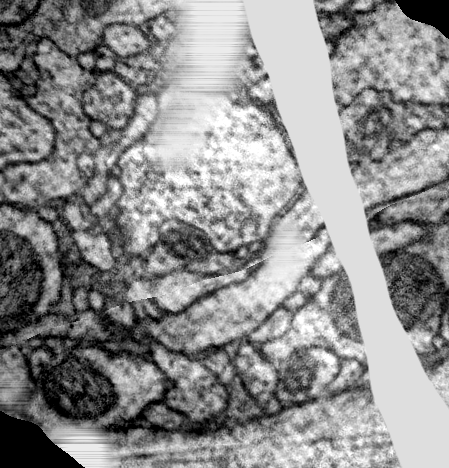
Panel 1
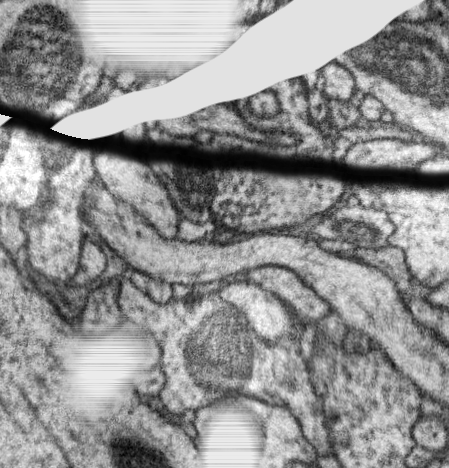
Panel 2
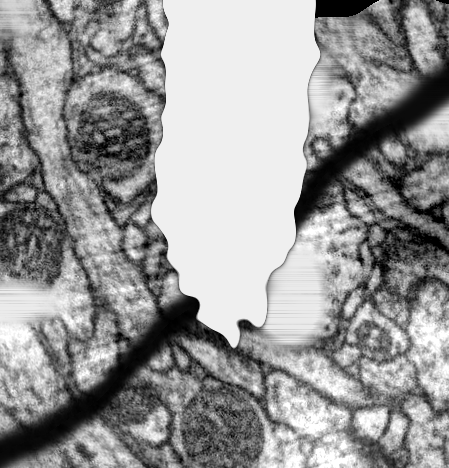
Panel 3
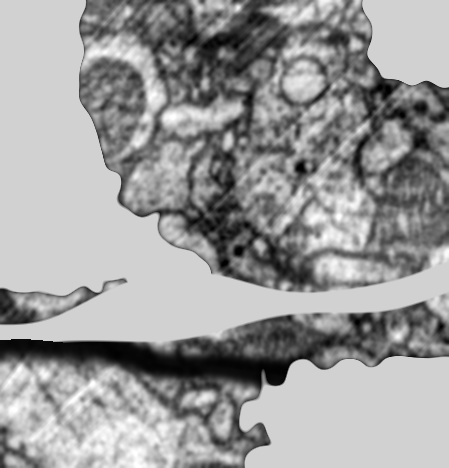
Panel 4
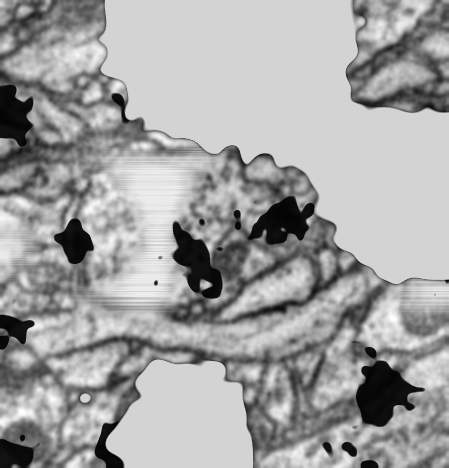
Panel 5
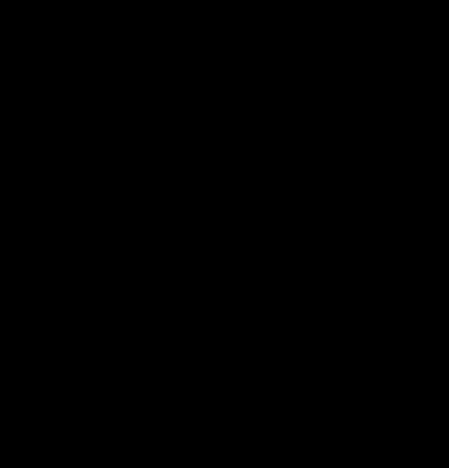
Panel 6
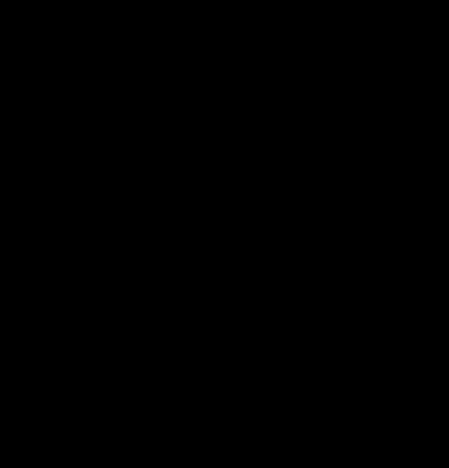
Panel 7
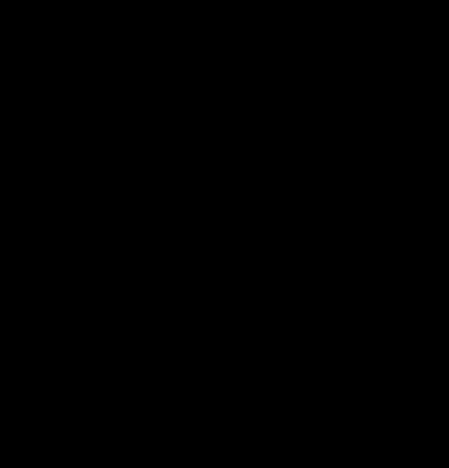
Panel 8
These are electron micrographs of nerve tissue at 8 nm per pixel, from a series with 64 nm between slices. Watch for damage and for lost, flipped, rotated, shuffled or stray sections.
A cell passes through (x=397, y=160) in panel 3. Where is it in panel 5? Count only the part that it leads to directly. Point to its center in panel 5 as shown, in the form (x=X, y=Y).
(x=93, y=92)

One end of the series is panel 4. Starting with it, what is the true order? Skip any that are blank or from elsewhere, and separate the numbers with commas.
4, 2, 1, 5, 3

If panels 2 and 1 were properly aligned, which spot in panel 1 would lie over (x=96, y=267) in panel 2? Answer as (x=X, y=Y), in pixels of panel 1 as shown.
(x=225, y=366)

